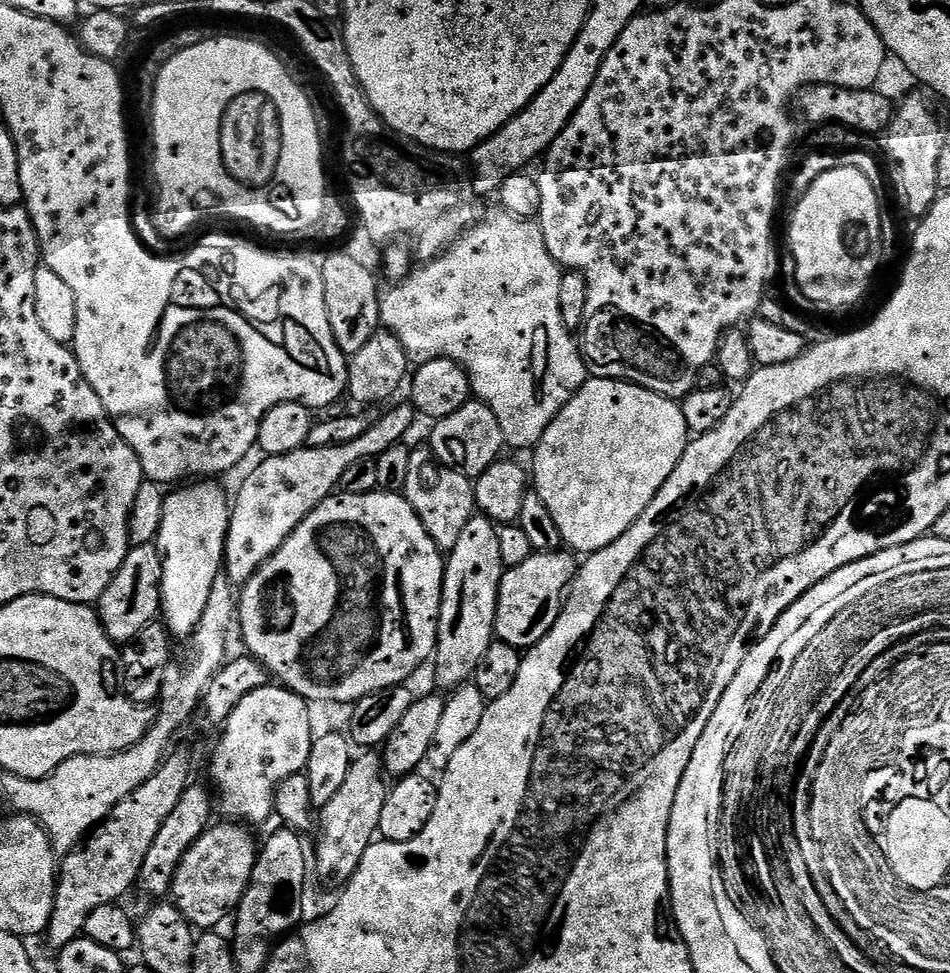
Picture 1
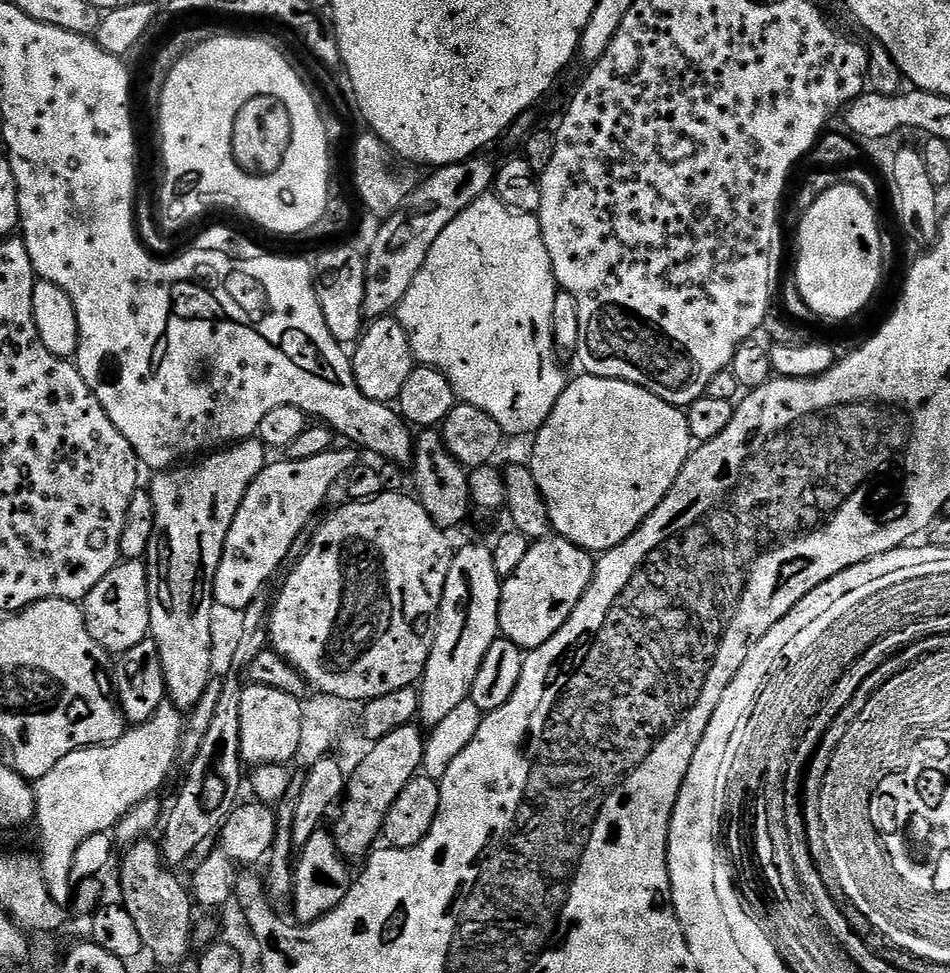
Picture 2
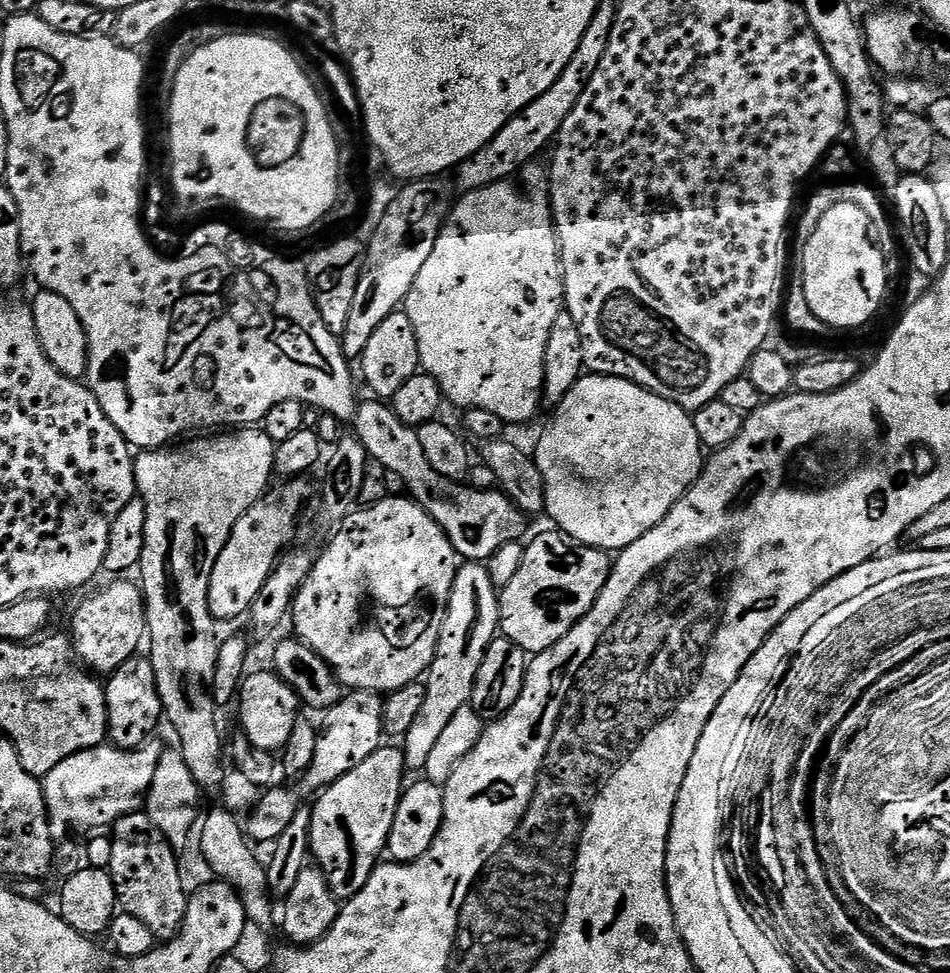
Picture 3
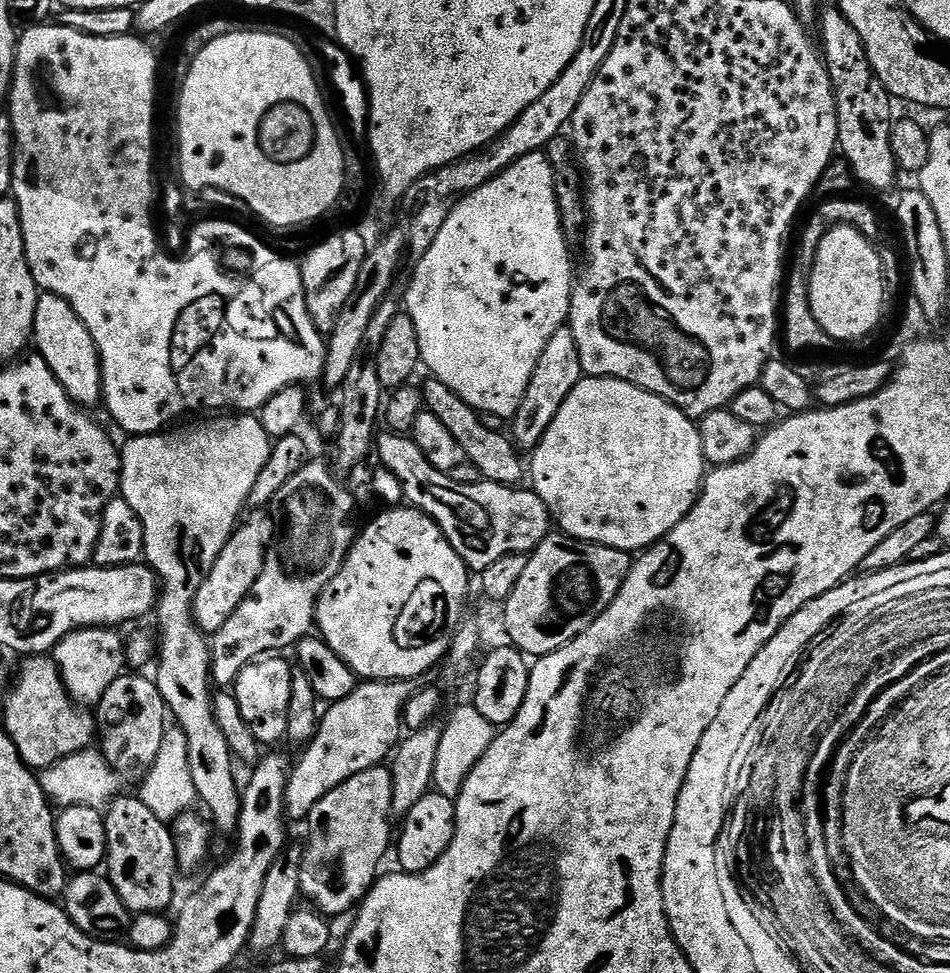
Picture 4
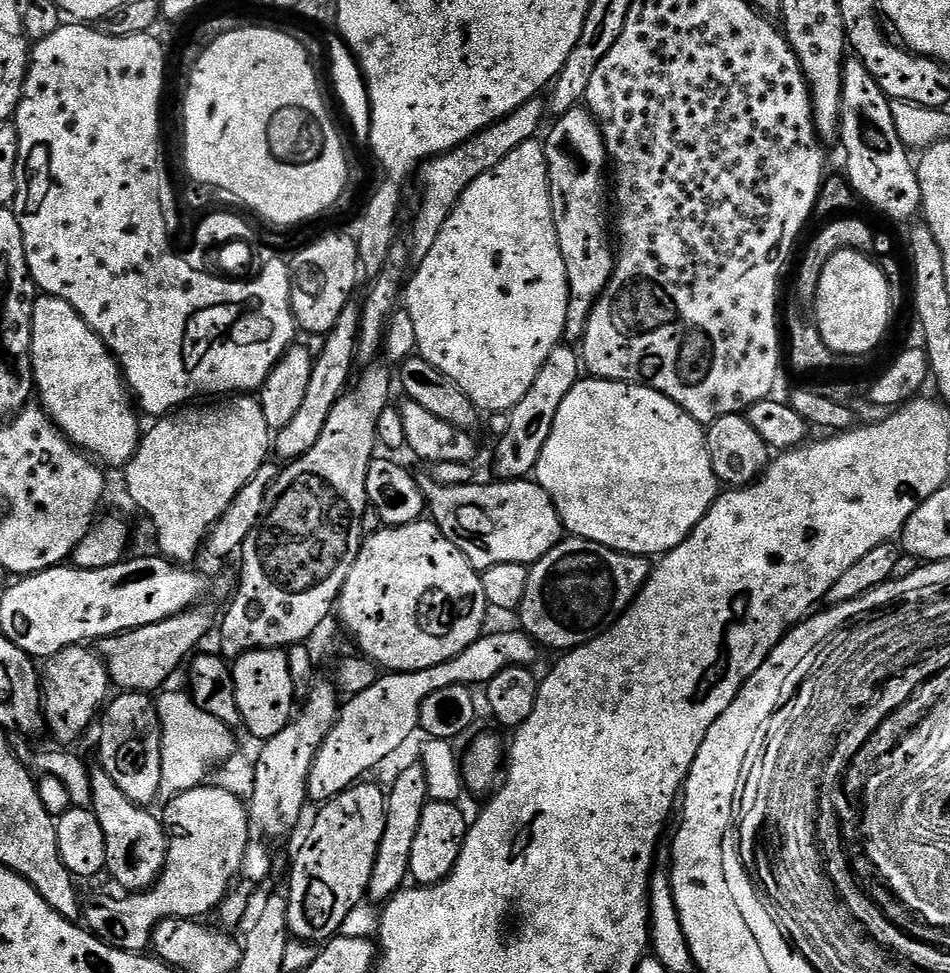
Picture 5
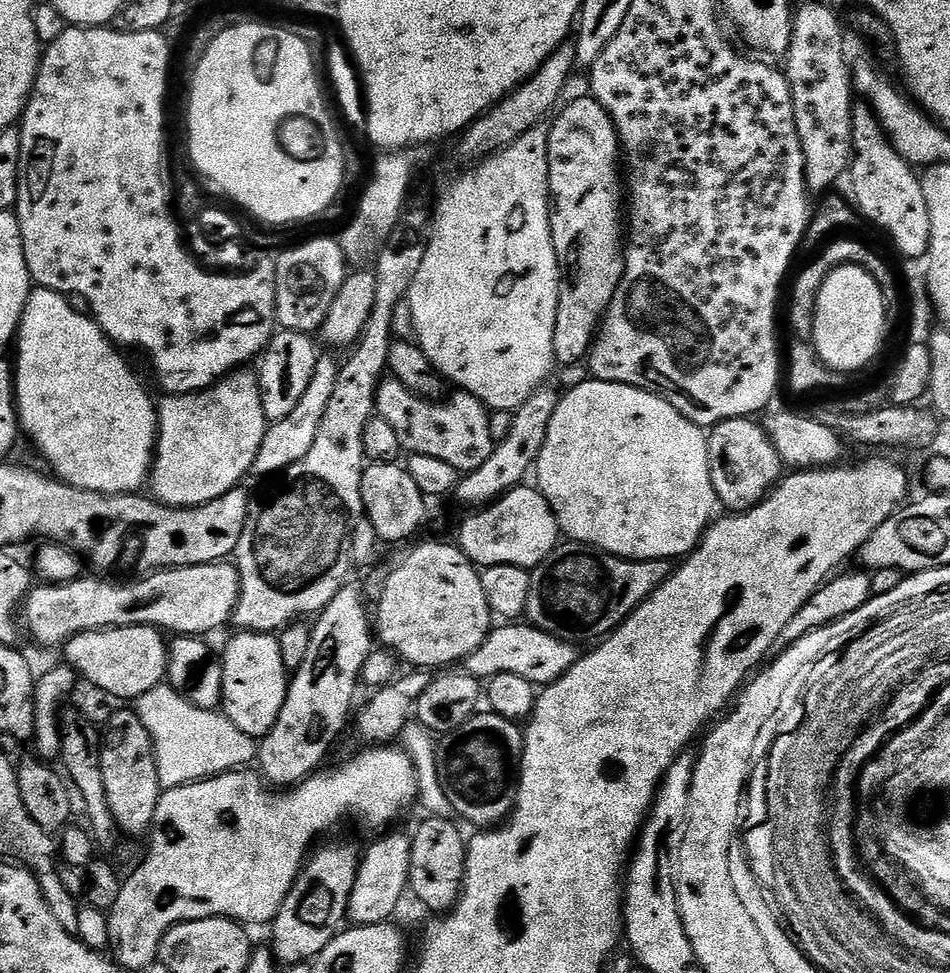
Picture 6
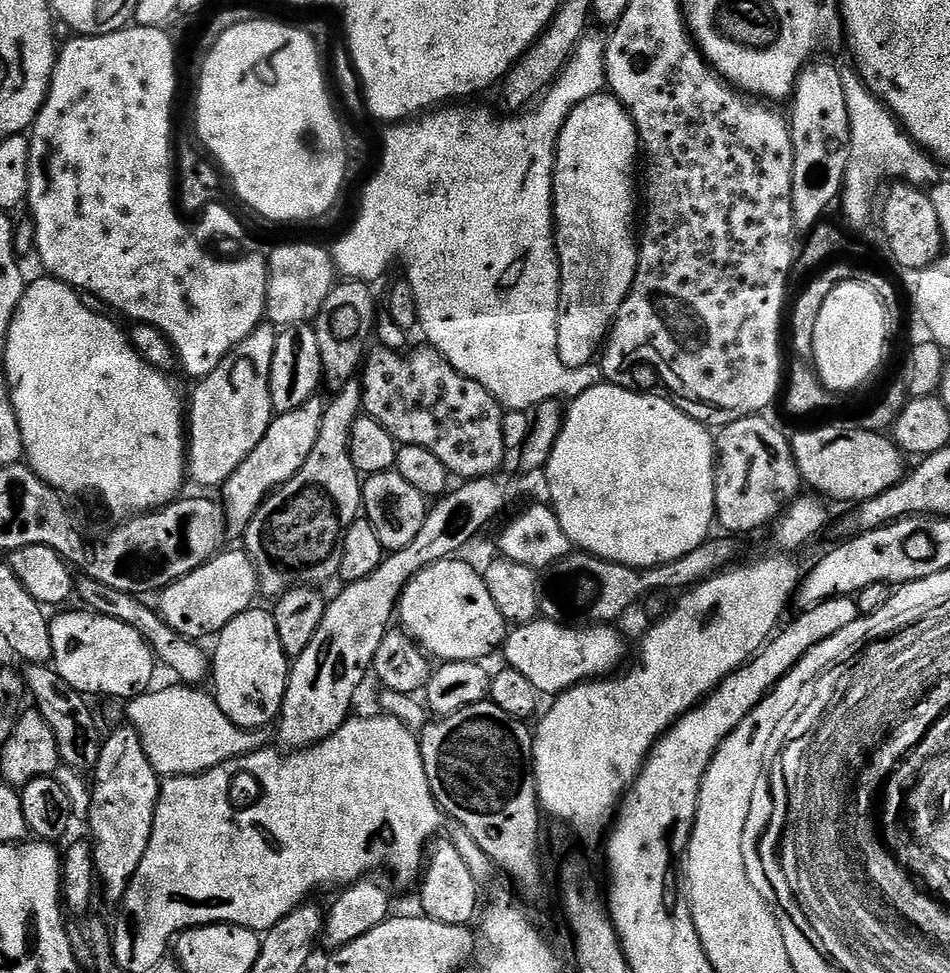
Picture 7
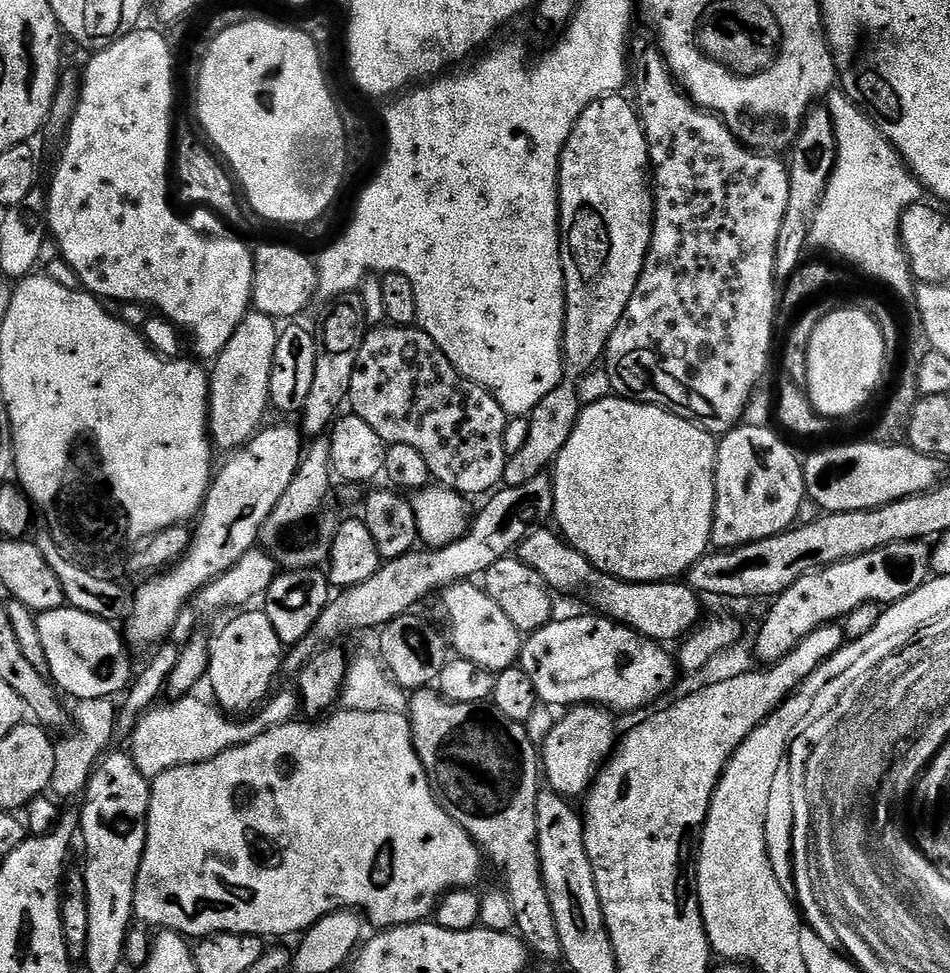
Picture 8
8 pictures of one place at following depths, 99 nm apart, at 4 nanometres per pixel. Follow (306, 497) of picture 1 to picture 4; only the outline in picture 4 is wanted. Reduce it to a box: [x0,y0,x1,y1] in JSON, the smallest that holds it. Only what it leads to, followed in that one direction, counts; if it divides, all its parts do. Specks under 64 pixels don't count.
[196,510,277,634]

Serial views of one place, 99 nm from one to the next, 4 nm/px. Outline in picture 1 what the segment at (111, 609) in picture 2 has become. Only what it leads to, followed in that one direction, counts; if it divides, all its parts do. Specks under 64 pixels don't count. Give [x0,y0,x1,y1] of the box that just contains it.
[98,543,163,642]

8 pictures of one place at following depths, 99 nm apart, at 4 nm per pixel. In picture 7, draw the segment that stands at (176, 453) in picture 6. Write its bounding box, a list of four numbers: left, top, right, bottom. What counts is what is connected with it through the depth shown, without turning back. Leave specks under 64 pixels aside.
[186,322,277,489]

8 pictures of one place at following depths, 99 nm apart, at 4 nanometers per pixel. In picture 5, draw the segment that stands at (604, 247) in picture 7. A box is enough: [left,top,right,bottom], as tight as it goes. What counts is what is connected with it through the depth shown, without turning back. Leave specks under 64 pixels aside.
[542,106,614,342]

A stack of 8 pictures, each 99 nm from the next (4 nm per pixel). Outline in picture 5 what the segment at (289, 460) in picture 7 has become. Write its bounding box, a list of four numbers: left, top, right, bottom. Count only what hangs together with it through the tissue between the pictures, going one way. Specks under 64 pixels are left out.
[274,302,360,462]

